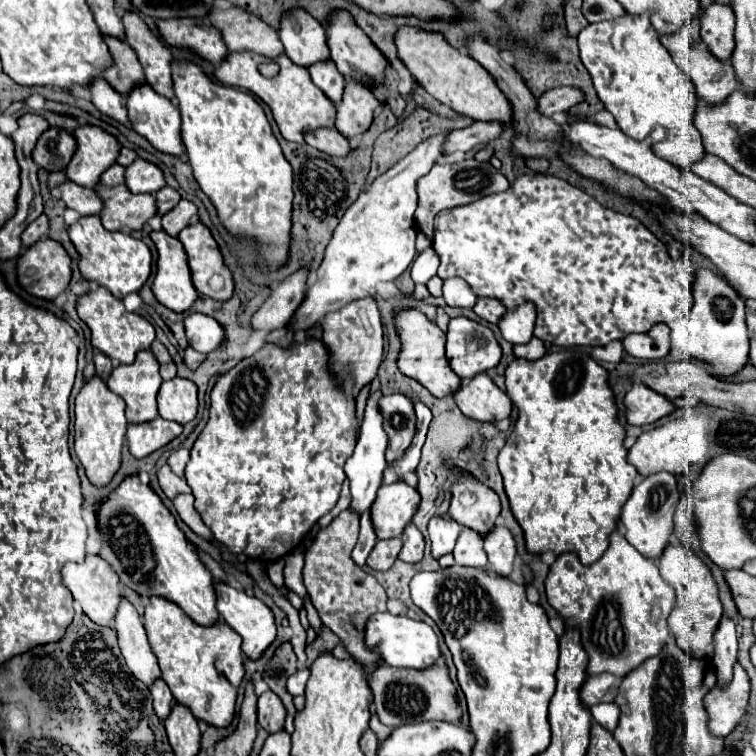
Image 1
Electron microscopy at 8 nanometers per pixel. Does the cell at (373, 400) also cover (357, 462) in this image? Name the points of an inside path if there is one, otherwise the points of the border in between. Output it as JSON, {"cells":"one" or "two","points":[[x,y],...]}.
{"cells":"one","points":[[368,460]]}

